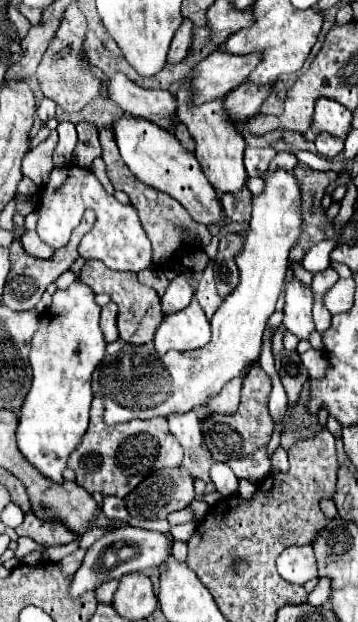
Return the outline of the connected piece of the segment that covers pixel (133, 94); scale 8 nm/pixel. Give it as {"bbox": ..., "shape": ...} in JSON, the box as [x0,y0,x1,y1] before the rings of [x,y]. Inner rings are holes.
{"bbox":[109,73,175,129],"shape":[[[115,73],[109,79],[109,97],[135,117],[145,117],[147,121],[157,123],[163,129],[171,127],[171,119],[175,115],[175,97],[163,89],[145,89],[133,83],[125,73]]]}

